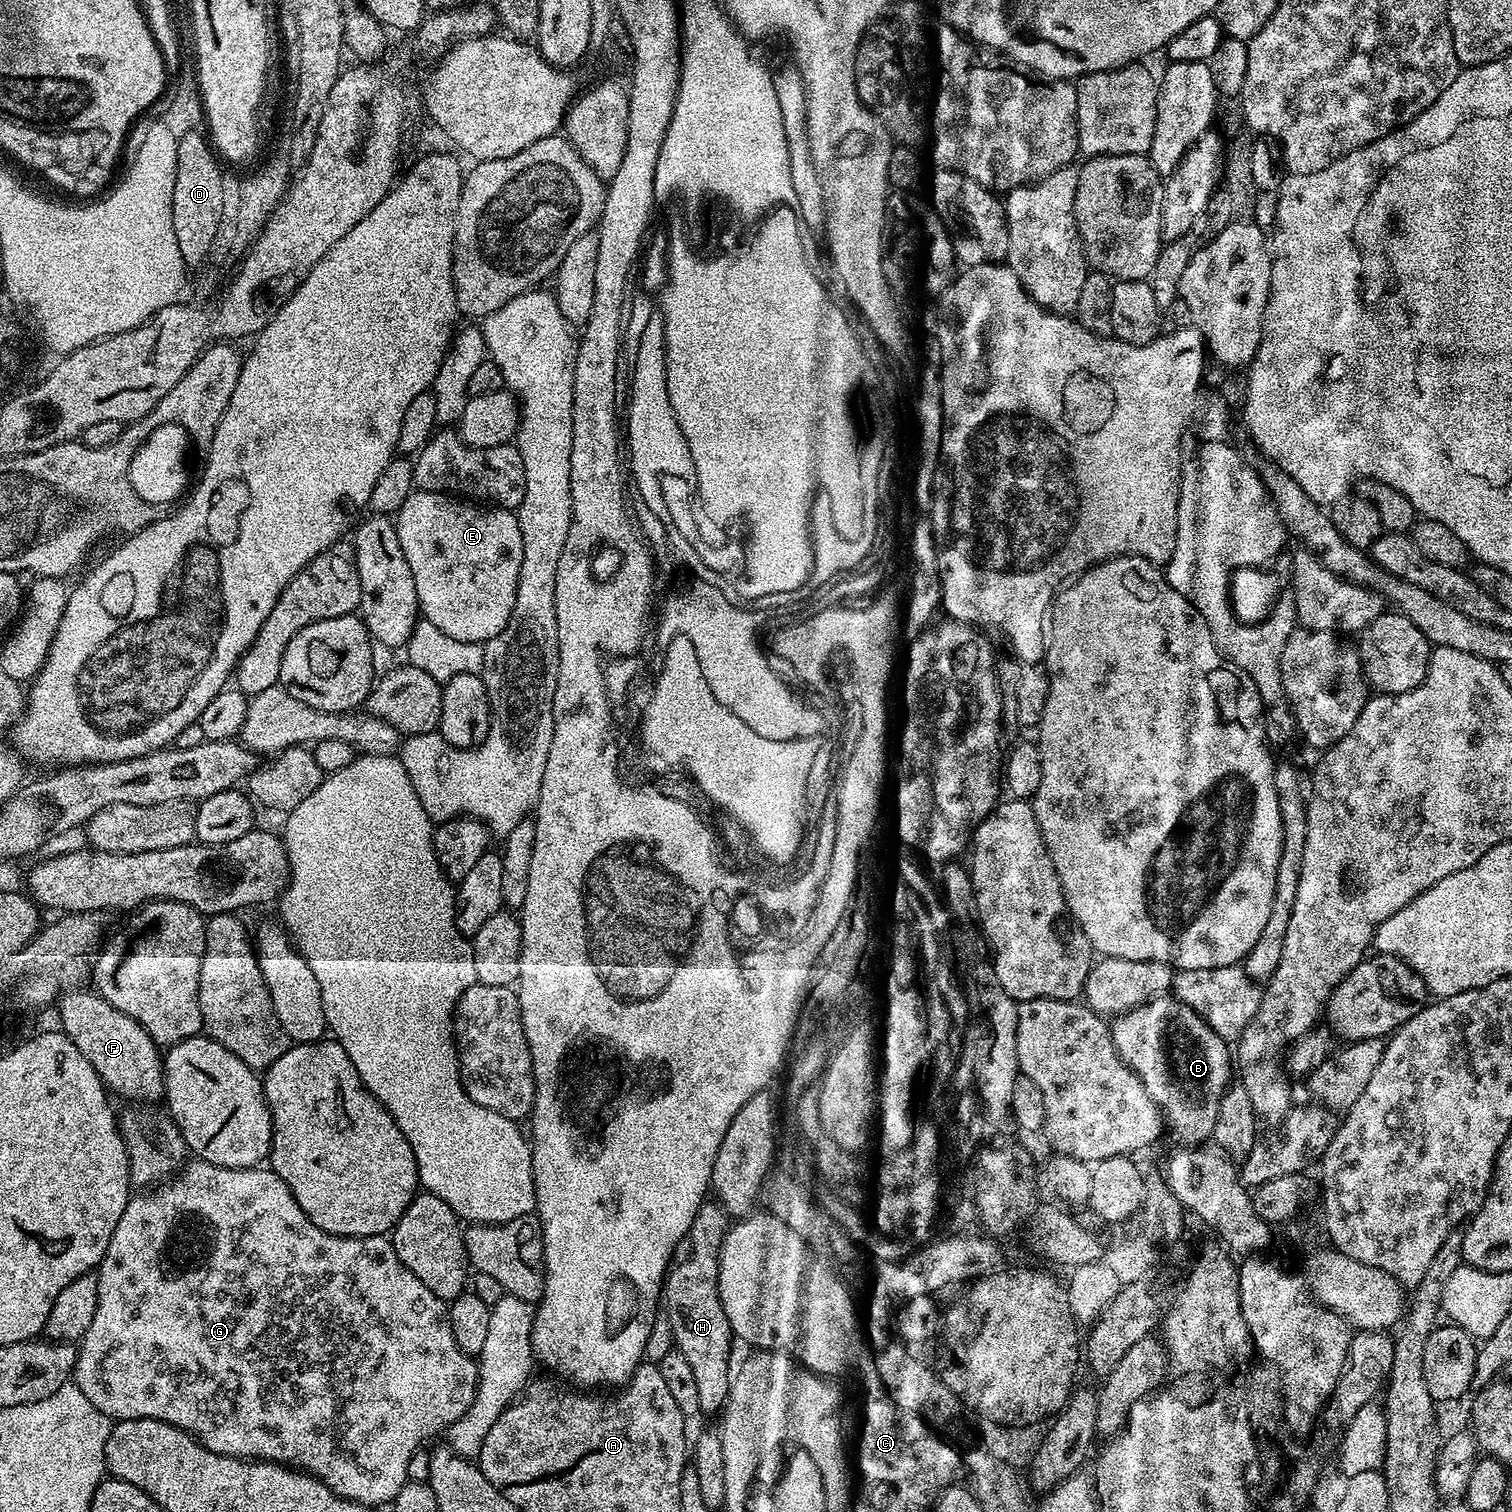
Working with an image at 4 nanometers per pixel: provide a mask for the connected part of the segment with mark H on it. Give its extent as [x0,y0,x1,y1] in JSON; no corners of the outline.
[662,1202,734,1413]

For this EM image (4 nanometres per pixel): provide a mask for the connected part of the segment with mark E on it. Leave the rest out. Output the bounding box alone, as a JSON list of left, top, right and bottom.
[394,490,522,644]

